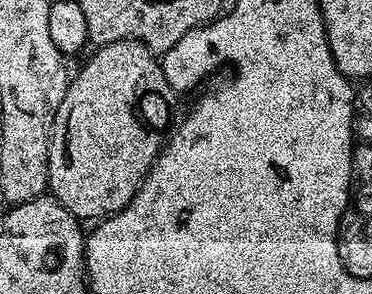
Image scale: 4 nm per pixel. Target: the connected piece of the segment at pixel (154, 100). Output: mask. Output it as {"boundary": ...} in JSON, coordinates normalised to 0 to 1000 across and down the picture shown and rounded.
{"boundary":[[[309,139],[266,156],[255,177],[185,272],[156,391],[145,391],[134,459],[126,653],[210,745],[304,738],[352,690],[419,531],[441,503],[446,456],[465,422],[462,371],[441,344],[478,330],[476,306],[446,269],[441,224],[422,184],[379,139]]]}

